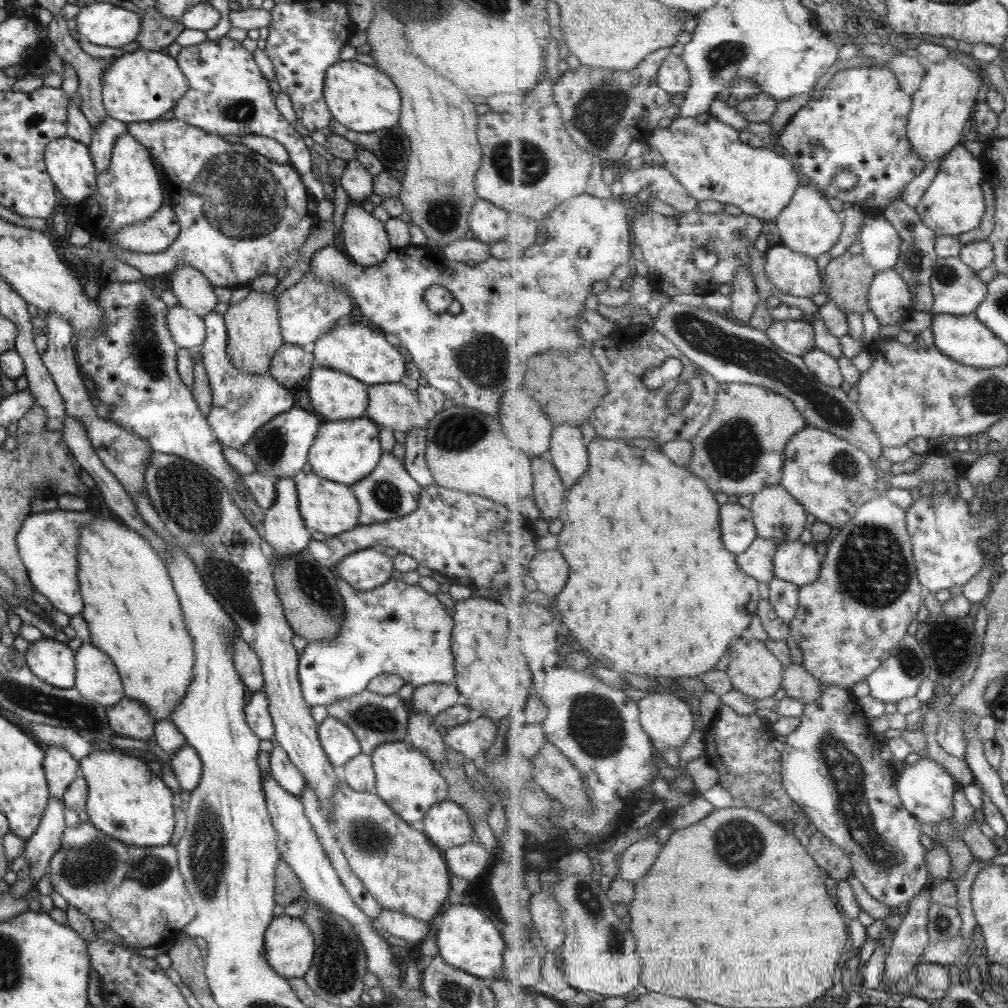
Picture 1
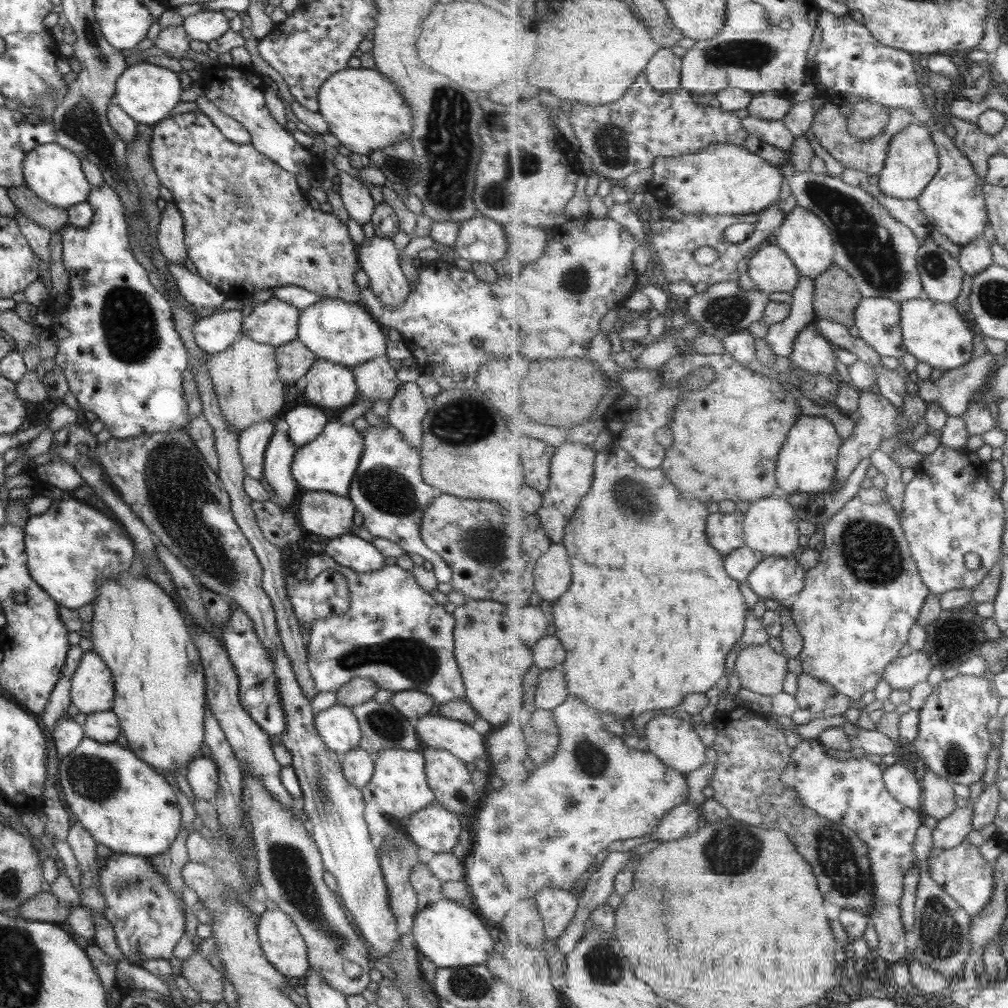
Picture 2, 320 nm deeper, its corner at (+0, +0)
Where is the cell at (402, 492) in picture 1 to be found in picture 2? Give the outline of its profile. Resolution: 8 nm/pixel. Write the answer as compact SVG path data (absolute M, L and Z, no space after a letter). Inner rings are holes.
M388 422L383 425L367 426L360 430L362 436L362 453L360 462L355 468L355 474L350 481L346 497L353 503L354 510L361 512L362 524L373 536L377 535L385 540L394 542L402 552L412 552L421 556L423 560L431 563L433 574L437 582L450 582L453 580L450 568L433 551L430 551L421 540L419 527L422 512L431 504L437 493L434 488L425 484L420 476L420 449L412 447L403 440L401 433Z

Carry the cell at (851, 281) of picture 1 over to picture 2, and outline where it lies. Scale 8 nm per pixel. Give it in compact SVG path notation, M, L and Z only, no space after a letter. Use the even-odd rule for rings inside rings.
M836 262L815 280L814 309L821 318L856 326L856 310L863 298L852 273Z

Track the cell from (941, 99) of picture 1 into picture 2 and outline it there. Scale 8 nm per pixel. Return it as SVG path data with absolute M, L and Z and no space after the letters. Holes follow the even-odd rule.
M914 121L903 132L893 136L889 149L885 168L879 174L878 186L887 196L919 198L940 170L940 153L937 142L933 141L930 126Z

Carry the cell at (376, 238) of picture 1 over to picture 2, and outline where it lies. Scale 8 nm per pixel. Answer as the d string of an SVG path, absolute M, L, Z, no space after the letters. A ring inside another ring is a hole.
M364 237L357 247L358 268L368 276L368 287L383 306L398 308L410 293L391 239Z

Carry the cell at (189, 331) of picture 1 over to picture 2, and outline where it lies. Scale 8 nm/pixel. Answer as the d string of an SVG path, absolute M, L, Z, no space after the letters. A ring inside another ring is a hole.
M240 310L215 311L194 322L192 336L195 345L207 356L229 349L237 339L242 325Z

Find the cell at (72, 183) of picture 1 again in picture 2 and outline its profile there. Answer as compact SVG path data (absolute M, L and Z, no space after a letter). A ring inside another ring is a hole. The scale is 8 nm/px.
M53 143L38 144L30 150L22 160L24 185L43 202L67 209L70 206L85 202L90 184L84 177L80 167L80 159L72 152Z

